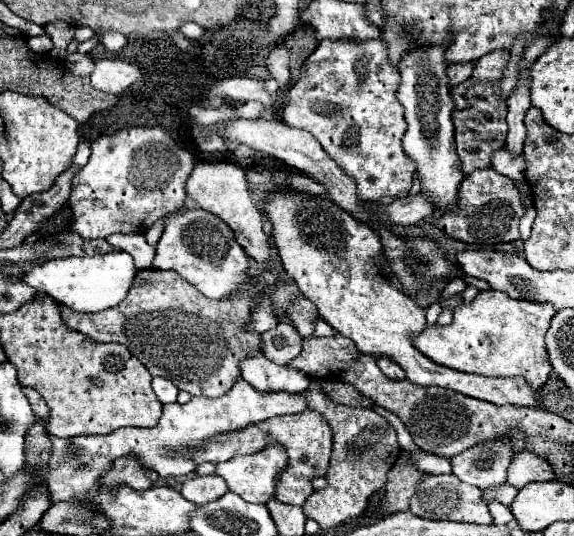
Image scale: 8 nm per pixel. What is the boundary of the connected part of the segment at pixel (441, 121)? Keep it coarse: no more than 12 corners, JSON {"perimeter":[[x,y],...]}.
{"perimeter":[[445,47],[399,67],[407,131],[433,215],[457,211],[463,181]]}

